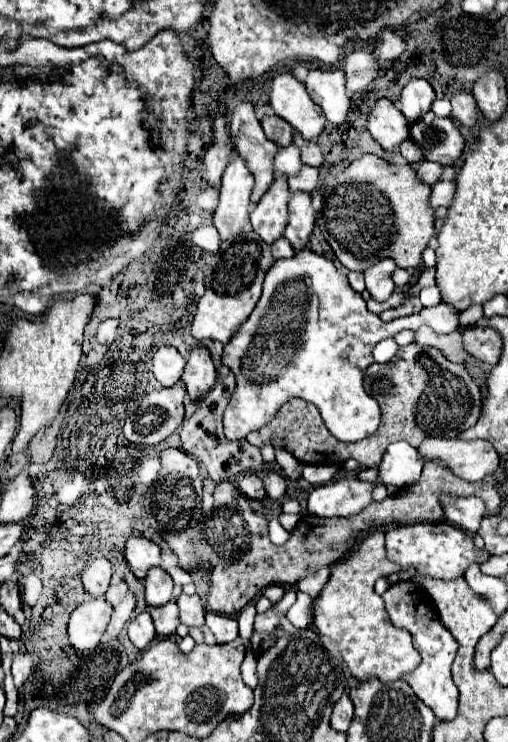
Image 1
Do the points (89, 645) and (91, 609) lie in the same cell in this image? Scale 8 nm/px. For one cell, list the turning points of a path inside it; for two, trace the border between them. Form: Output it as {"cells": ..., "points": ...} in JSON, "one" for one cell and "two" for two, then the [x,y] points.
{"cells":"one","points":[[89,627]]}

